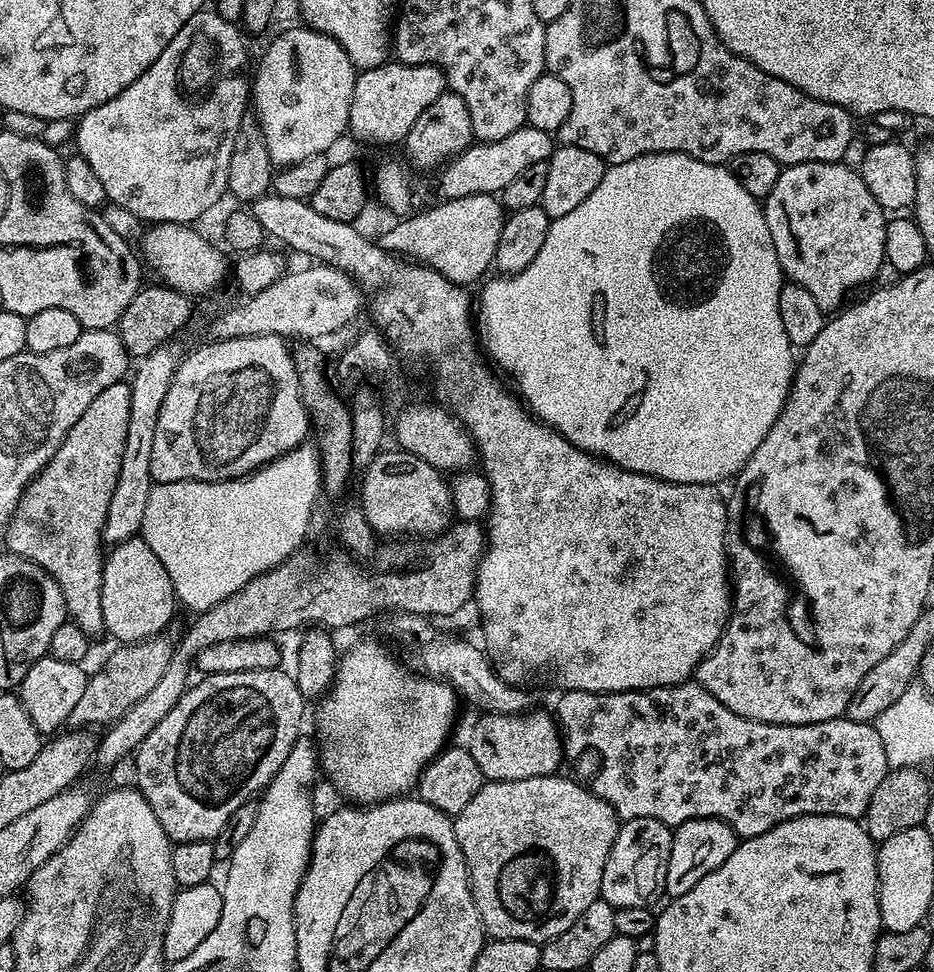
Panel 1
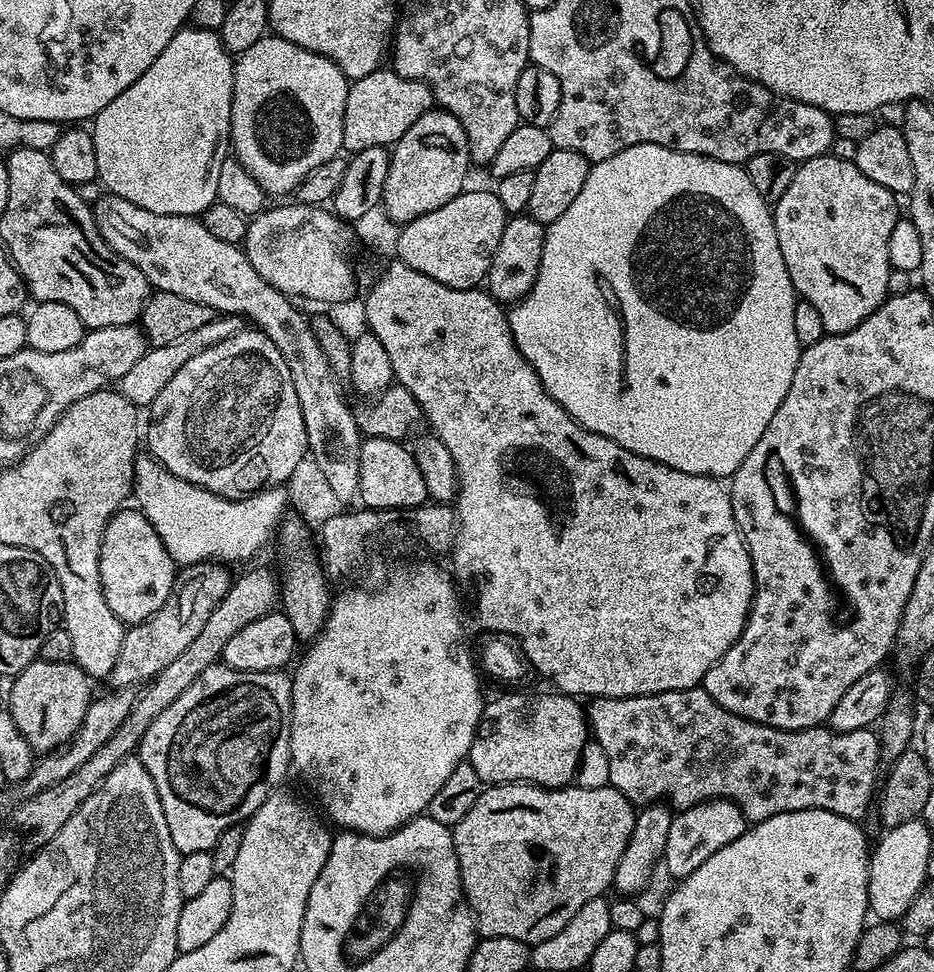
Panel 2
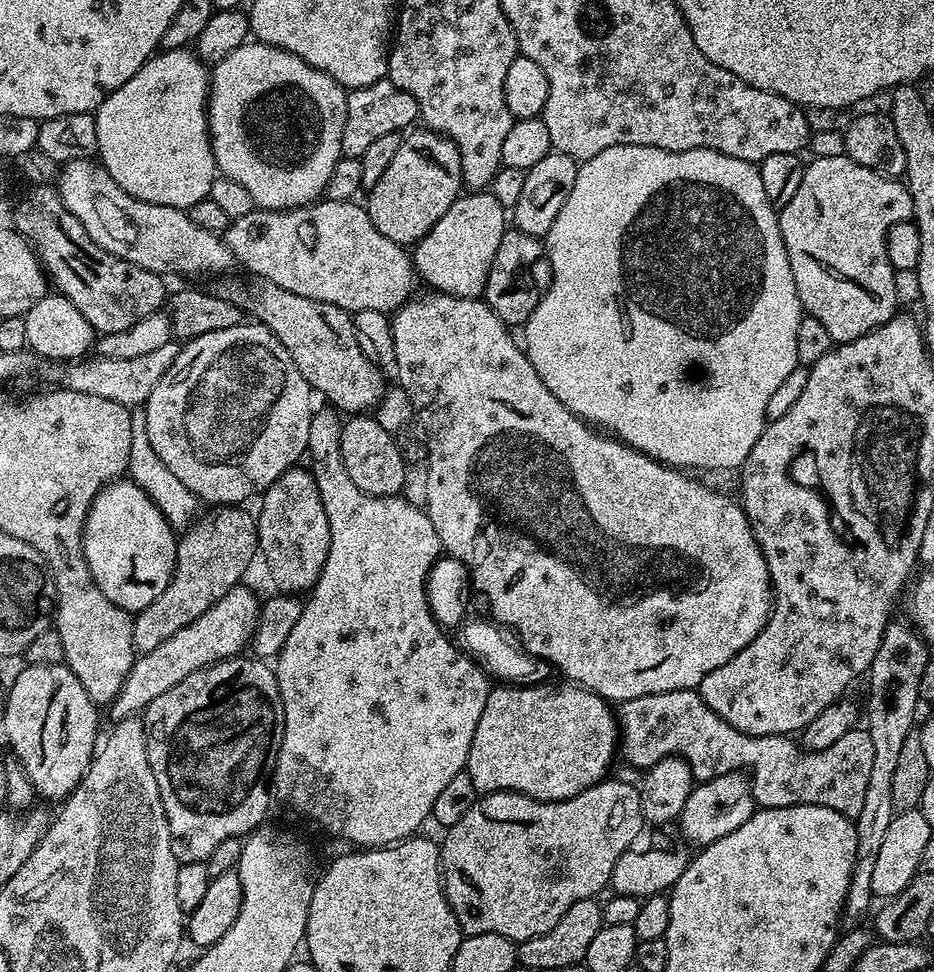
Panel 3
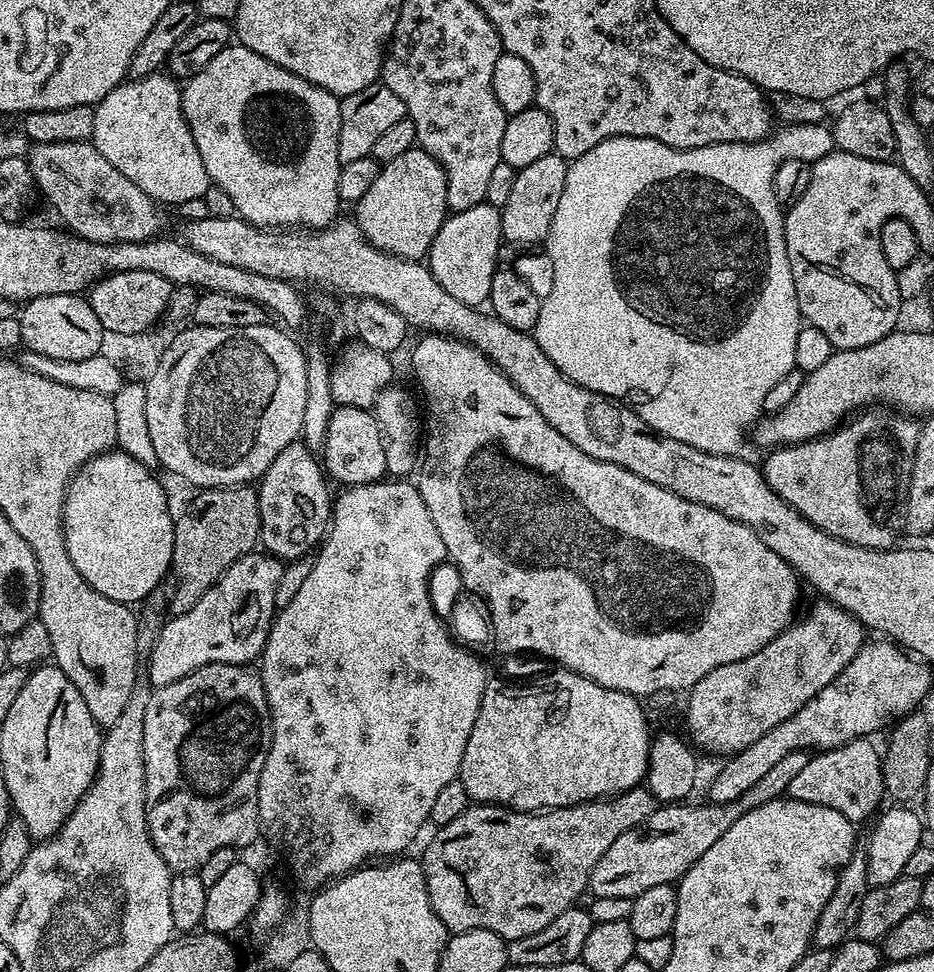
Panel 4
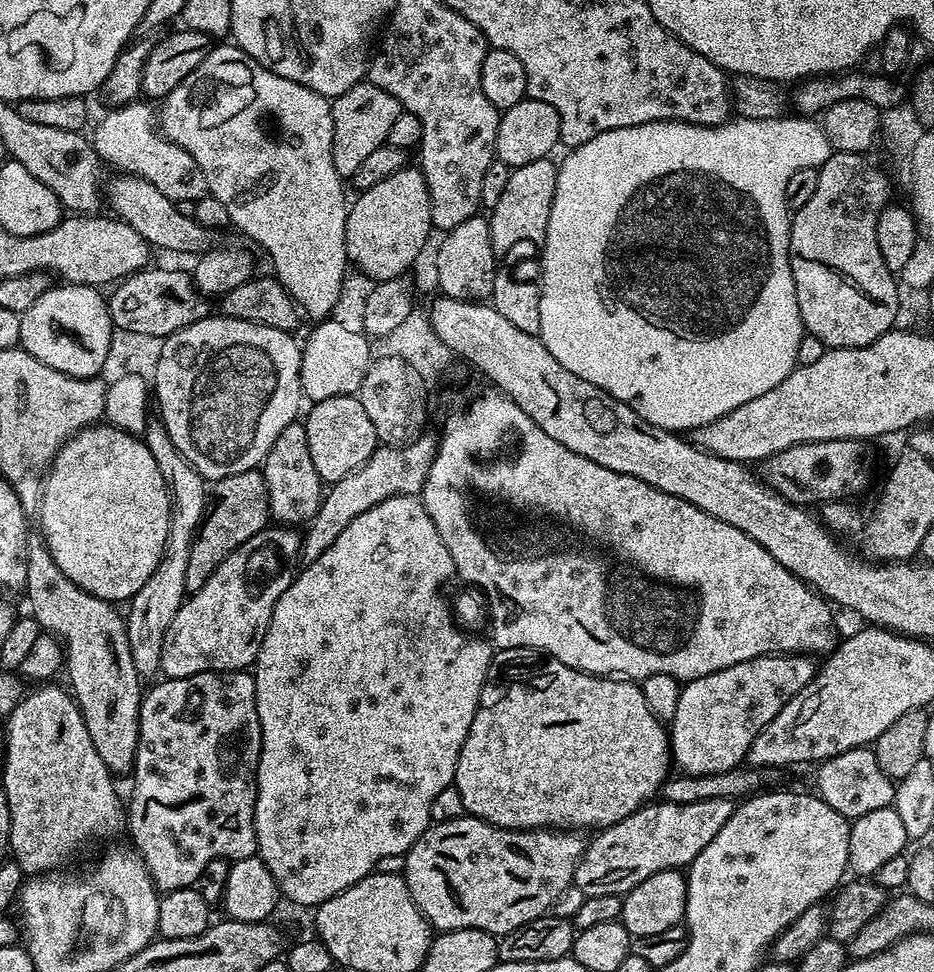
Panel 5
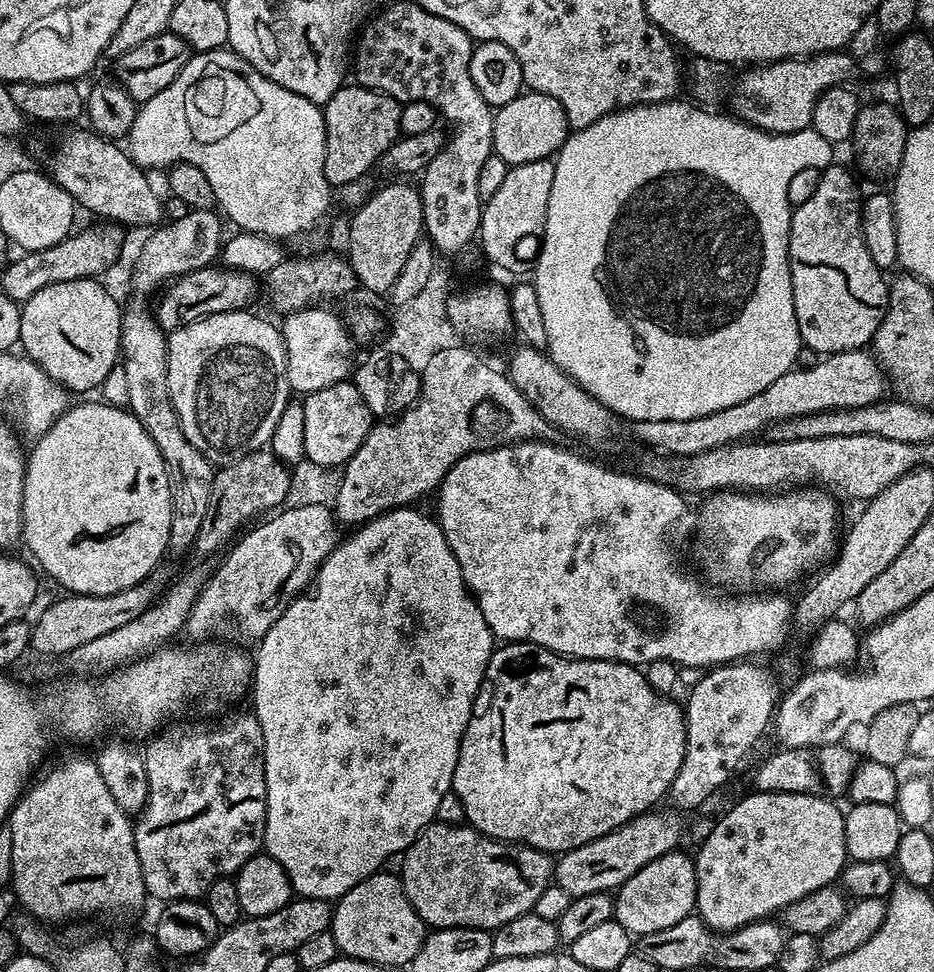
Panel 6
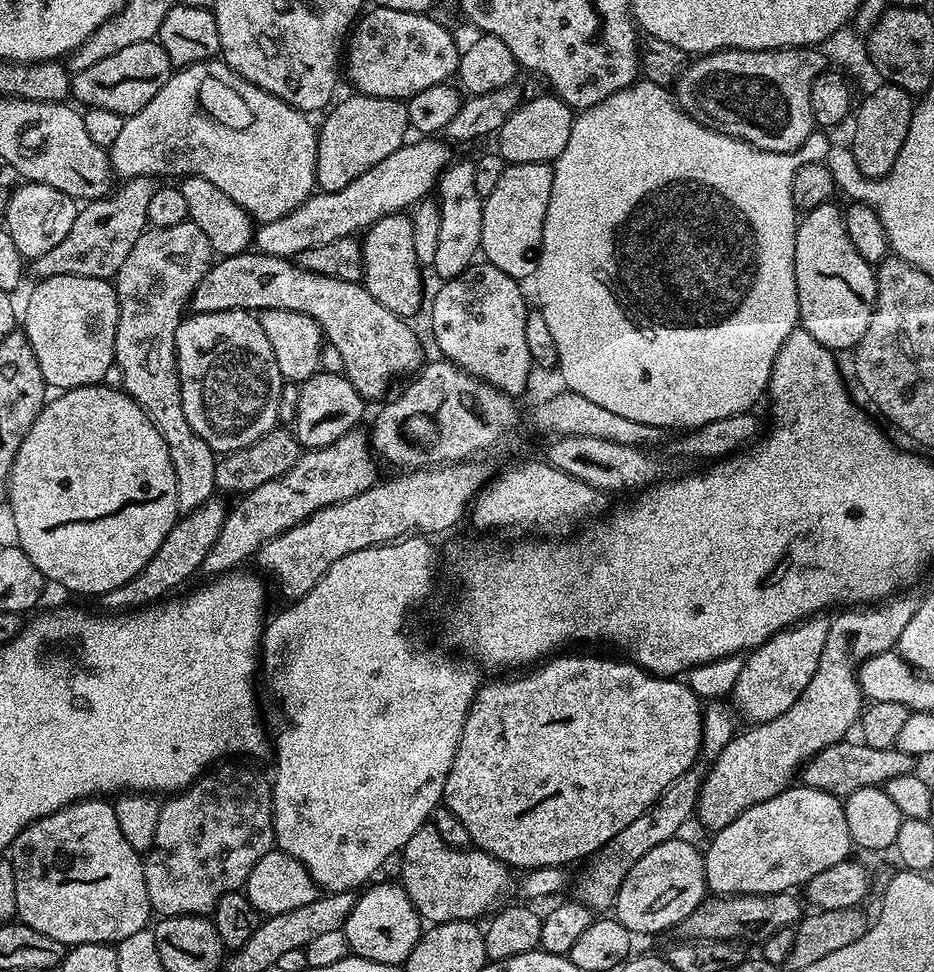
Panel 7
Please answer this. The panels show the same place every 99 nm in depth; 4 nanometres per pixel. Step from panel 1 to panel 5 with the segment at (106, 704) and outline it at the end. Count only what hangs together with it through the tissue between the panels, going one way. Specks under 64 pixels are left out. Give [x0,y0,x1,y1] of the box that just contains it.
[186,468,269,594]

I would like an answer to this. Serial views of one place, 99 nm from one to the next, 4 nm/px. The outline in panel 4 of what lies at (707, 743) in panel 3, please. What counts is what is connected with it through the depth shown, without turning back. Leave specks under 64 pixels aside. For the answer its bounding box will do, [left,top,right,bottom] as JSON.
[787,739,885,822]

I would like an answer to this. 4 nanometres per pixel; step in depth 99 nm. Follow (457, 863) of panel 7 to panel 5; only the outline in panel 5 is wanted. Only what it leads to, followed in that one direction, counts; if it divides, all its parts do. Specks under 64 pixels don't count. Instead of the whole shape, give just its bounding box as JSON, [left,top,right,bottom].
[402,814,586,937]

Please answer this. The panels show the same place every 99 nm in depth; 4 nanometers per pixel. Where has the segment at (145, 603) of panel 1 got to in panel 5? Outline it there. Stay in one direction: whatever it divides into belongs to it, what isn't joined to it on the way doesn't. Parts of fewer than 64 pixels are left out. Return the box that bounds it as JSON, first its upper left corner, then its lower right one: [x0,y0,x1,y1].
[38,422,172,602]

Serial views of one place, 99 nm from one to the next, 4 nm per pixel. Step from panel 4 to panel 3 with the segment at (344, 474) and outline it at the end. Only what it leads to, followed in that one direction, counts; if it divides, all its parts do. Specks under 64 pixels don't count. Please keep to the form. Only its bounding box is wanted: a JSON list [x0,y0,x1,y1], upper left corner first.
[340,414,405,496]

